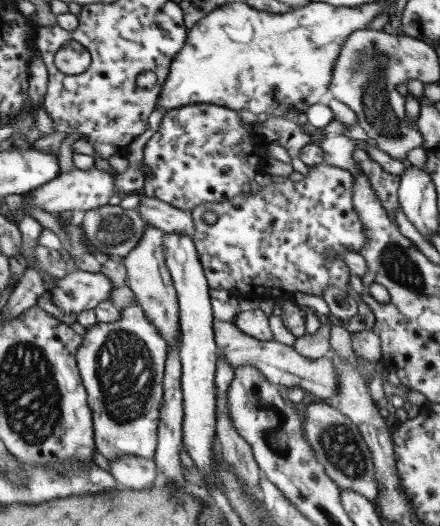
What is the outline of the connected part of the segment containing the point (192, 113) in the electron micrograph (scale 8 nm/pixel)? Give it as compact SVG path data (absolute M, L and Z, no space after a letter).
M187 104L169 110L143 149L142 164L153 173L149 171L149 175L145 176L141 193L184 211L191 211L201 203L239 196L243 192L243 184L253 182L259 172L267 171L269 156L265 154L265 144L253 136L252 131L253 126L243 122L237 110L222 105Z

